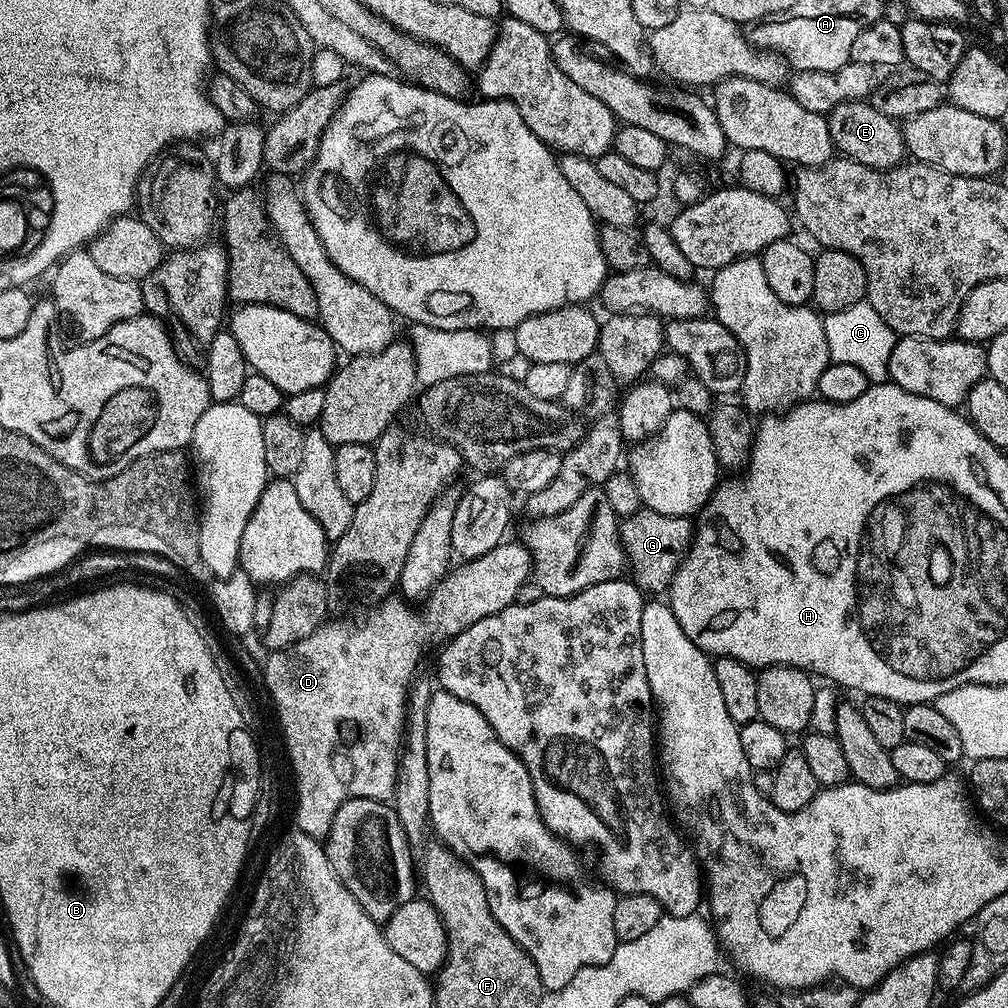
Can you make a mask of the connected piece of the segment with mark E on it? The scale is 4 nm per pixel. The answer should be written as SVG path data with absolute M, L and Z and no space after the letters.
M868 100L842 102L833 112L827 113L826 119L835 151L841 157L858 162L862 166L877 168L879 172L899 168L905 163L906 149L901 125L882 114L882 110L875 108Z

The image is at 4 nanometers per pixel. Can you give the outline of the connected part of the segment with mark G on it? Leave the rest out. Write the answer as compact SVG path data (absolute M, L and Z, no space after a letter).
M643 506L634 515L620 520L620 540L624 544L626 564L630 572L633 572L631 575L634 577L634 583L641 592L667 593L676 571L680 569L680 563L684 561L684 556L692 545L692 523L689 517L658 514Z

